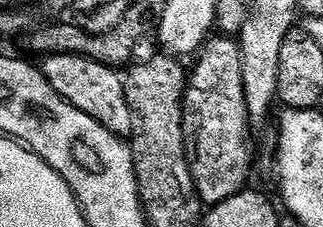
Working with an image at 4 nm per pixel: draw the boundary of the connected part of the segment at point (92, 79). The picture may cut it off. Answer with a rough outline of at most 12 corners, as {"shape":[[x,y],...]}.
{"shape":[[49,55],[43,76],[109,133],[131,137],[124,76],[84,55]]}

